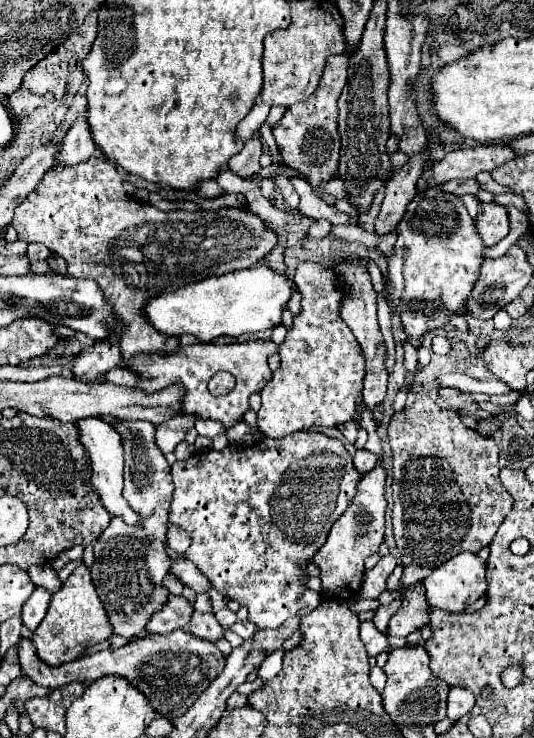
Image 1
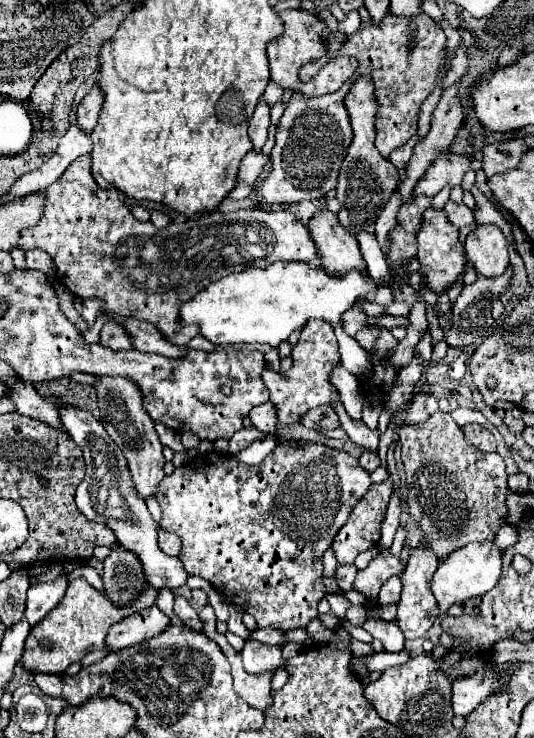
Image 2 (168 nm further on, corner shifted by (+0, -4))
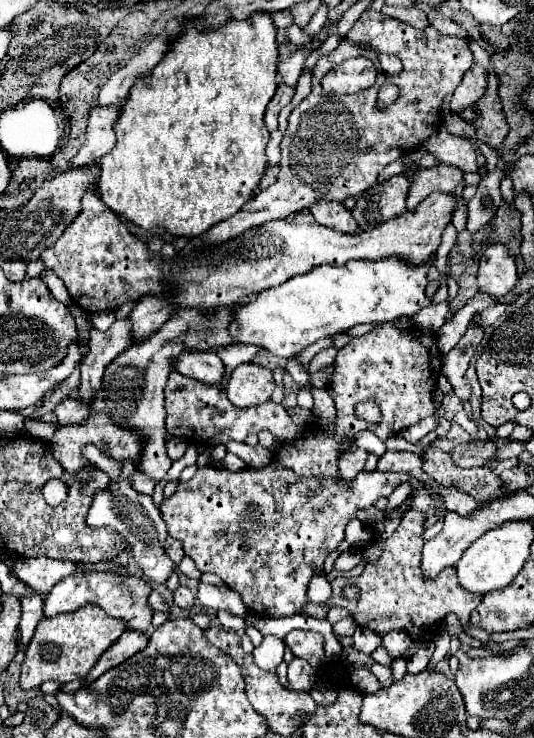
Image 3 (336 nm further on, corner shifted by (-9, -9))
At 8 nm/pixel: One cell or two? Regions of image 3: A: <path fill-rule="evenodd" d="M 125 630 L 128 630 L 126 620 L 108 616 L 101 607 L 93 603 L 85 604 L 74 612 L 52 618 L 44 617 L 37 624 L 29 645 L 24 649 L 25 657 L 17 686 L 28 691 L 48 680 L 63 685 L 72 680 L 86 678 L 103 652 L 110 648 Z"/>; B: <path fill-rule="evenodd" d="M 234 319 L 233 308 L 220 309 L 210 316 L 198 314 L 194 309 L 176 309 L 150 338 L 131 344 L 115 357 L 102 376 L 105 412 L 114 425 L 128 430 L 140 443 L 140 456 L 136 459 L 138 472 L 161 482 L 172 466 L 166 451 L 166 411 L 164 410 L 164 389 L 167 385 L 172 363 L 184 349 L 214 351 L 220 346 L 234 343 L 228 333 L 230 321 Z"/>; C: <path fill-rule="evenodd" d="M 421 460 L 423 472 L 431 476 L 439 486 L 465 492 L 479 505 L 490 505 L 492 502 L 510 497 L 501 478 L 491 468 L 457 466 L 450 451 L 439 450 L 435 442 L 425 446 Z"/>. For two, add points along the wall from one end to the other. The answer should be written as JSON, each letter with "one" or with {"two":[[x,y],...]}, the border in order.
{"A":"one","B":"one","C":"one"}

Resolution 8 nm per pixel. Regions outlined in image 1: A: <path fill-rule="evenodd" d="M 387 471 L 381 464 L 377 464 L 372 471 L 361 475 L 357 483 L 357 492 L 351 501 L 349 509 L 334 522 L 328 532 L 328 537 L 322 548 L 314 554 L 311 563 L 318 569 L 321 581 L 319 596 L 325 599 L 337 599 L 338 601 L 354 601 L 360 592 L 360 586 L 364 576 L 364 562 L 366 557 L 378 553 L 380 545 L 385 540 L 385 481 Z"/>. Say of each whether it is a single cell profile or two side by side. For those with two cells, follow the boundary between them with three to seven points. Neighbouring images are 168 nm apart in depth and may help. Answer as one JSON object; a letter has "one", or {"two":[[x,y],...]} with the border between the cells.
{"A":"one"}

